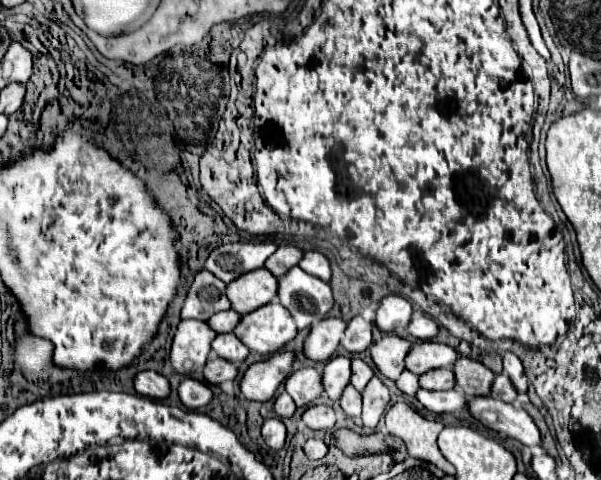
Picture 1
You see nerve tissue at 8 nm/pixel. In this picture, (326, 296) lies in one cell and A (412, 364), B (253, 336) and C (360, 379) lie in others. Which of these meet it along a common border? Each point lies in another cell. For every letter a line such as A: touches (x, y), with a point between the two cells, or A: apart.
A: apart
B: touches (288, 312)
C: apart

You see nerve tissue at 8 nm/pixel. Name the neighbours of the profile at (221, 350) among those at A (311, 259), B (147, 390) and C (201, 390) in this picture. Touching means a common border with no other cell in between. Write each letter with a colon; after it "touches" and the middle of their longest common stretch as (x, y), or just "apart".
A: apart
B: apart
C: apart

